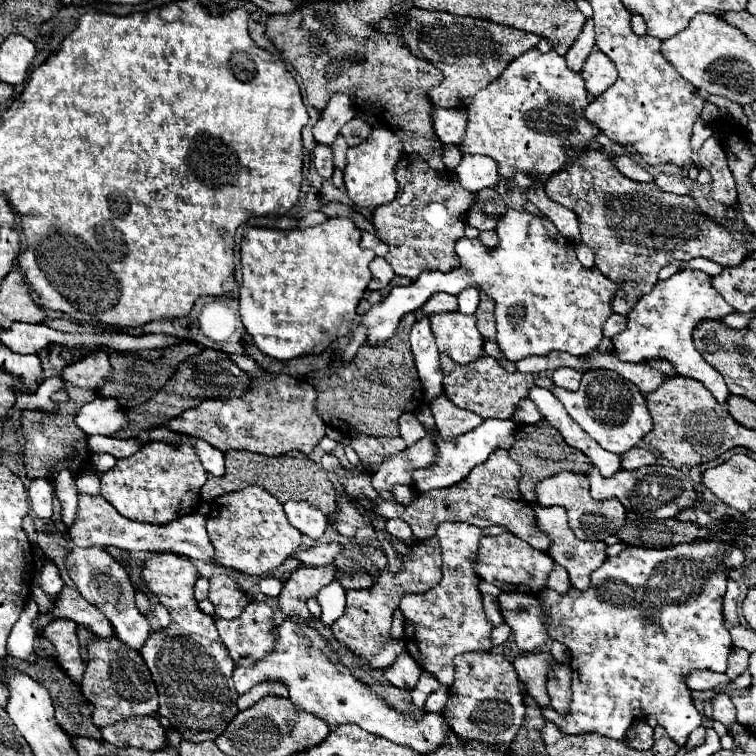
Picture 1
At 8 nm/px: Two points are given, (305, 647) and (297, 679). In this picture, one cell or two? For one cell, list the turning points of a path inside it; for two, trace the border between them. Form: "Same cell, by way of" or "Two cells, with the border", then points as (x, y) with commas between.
Same cell, by way of (292, 661)

